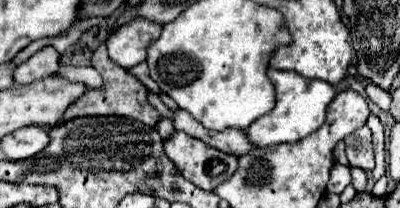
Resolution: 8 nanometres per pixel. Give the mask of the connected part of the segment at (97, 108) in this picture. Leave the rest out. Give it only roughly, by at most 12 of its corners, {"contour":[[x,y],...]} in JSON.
{"contour":[[100,43],[92,67],[100,89],[88,89],[64,111],[64,119],[122,115],[148,127],[158,111],[146,87],[106,57]]}

